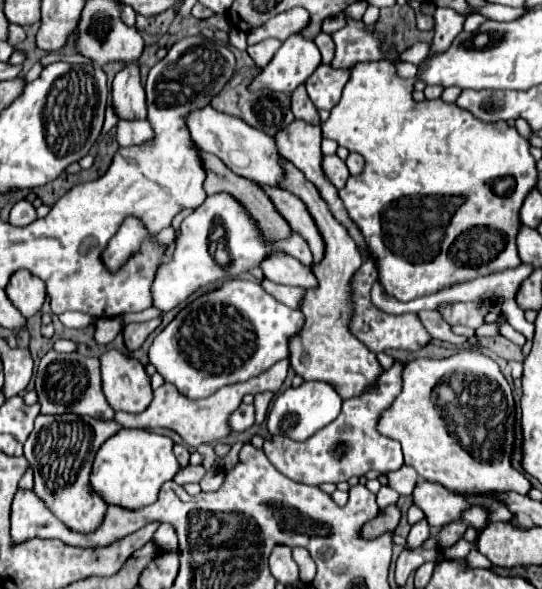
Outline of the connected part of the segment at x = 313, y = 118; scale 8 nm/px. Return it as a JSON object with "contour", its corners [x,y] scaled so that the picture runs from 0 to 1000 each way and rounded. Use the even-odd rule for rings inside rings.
{"contour":[[[550,146],[539,160],[539,194],[546,204],[561,204],[568,211],[583,211],[590,214],[590,197],[587,187],[579,183],[576,170],[565,163],[565,149]]]}

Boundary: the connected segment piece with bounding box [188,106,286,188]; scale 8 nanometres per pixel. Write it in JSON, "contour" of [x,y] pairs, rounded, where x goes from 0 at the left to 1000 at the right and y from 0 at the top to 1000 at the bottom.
{"contour":[[[380,180],[365,190],[354,190],[347,197],[347,217],[354,228],[354,238],[365,251],[376,258],[387,258],[402,265],[424,289],[432,289],[439,299],[454,299],[476,312],[520,319],[520,306],[528,302],[528,289],[520,282],[520,265],[509,251],[509,238],[491,231],[487,224],[476,224],[472,217],[461,217],[454,207],[417,197],[391,180]]]}

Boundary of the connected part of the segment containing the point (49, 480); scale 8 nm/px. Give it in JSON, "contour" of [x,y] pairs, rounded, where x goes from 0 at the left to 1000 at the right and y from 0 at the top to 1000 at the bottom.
{"contour":[[[70,703],[66,723],[44,750],[44,774],[63,798],[63,835],[89,856],[103,879],[144,903],[181,896],[192,879],[196,852],[166,822],[166,798],[177,764],[218,733],[214,713],[181,713],[148,703]]]}

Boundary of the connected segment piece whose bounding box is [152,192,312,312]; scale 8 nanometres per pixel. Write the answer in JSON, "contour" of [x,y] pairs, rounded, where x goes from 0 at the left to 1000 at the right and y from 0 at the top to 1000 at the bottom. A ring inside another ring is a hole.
{"contour":[[[402,326],[384,333],[376,346],[369,346],[351,367],[343,367],[332,384],[332,401],[325,407],[317,441],[299,448],[288,462],[288,475],[280,482],[284,520],[299,530],[310,530],[336,516],[373,486],[421,475],[454,465],[465,455],[476,455],[483,441],[502,428],[524,428],[565,452],[576,448],[568,411],[550,394],[535,394],[535,401],[520,407],[502,407],[476,387],[476,377],[458,363],[461,360],[428,329]],[[417,421],[424,438],[417,435]]]}

